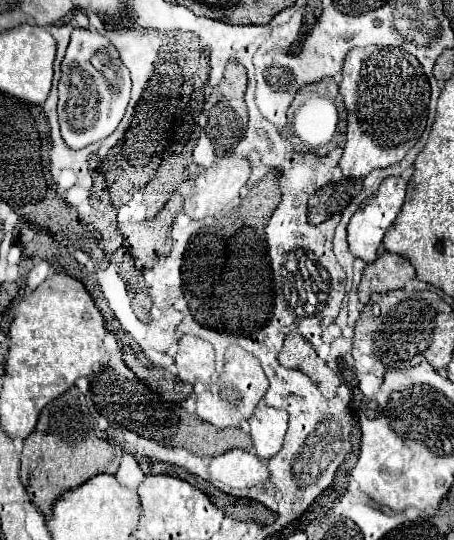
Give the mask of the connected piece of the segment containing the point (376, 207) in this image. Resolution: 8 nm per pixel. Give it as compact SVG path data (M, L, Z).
M387 177L387 179L381 183L377 195L375 195L375 197L369 197L369 199L357 209L357 213L353 215L353 219L351 219L349 227L347 227L349 251L351 251L355 257L363 259L365 263L371 263L371 261L377 259L377 249L379 249L379 245L381 245L381 241L383 241L383 235L385 235L385 231L393 225L397 213L401 211L401 205L403 205L403 201L405 201L405 189L407 189L407 181L405 181L405 179L401 179L401 177Z

